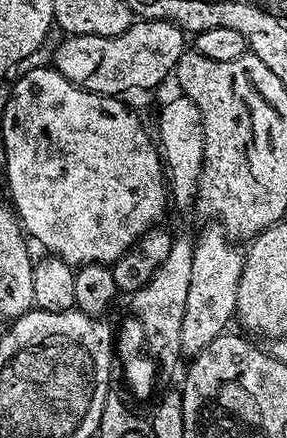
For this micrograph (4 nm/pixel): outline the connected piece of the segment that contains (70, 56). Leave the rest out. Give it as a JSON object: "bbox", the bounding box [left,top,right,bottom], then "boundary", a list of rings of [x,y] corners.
{"bbox":[53,19,185,96],"boundary":[[[148,19],[146,21],[132,22],[125,33],[117,37],[97,37],[96,35],[67,35],[64,43],[55,51],[53,66],[60,71],[70,83],[76,83],[86,91],[92,91],[98,95],[126,96],[126,91],[147,91],[155,87],[163,78],[170,76],[175,70],[177,61],[183,56],[185,44],[183,44],[185,32],[176,23],[170,23],[167,19]]]}

